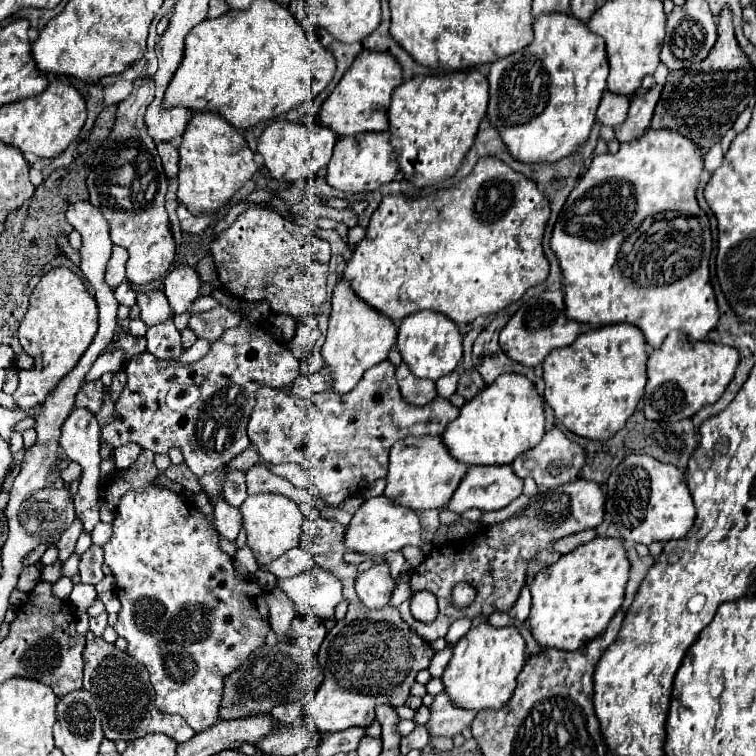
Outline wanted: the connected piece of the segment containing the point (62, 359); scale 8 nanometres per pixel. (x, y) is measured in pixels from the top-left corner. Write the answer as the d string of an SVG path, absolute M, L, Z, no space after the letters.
M55 267L49 273L45 273L45 277L39 281L39 285L31 293L29 309L27 309L23 321L19 323L19 331L17 331L17 337L19 337L23 351L27 355L31 355L35 361L33 369L19 371L19 387L13 393L19 409L29 411L35 405L45 401L45 397L51 393L51 389L77 365L81 355L87 351L87 347L91 345L91 341L97 333L97 325L99 325L97 323L97 303L95 303L93 295L87 293L83 281L73 271L69 271L67 267Z

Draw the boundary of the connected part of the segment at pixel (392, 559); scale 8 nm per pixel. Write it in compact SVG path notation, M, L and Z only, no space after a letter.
M395 551L395 553L387 553L383 559L387 561L387 565L389 565L389 573L391 573L391 577L393 577L395 585L397 585L397 579L399 579L401 567L403 567L403 563L405 563L405 561L403 561L403 555L401 555L399 551Z

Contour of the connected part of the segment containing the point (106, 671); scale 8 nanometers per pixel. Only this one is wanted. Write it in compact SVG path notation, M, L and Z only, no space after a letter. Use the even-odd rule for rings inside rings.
M93 639L85 643L83 661L85 661L83 687L95 695L95 701L103 715L101 721L107 739L131 741L147 733L165 733L173 737L177 743L185 743L195 735L195 731L187 725L187 721L183 721L183 717L159 713L159 709L155 709L155 689L149 681L149 673L143 669L143 665L133 661L131 655L119 651L115 645L107 643L105 639ZM143 679L145 679L145 689L143 689Z

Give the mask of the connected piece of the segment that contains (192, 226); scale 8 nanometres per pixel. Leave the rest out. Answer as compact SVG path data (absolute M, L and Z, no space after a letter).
M185 205L177 207L177 215L179 215L179 221L181 221L181 229L191 231L191 233L201 233L213 221L213 217L215 217L215 215L197 215L195 217L195 215L191 215L187 211Z

